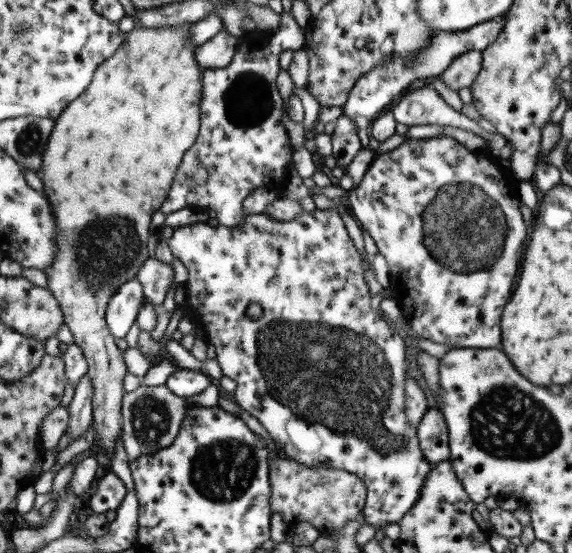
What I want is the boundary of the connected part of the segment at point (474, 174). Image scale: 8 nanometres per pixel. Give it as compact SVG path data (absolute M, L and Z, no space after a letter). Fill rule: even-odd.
M437 135L435 137L424 138L424 139L408 139L401 145L398 145L395 149L387 151L373 158L366 170L363 179L359 182L359 185L350 192L348 196L350 202L350 211L355 215L355 218L361 222L361 229L366 231L370 237L373 238L373 242L377 245L378 253L385 257L388 262L388 268L390 272L390 286L393 290L394 298L398 299L399 306L402 309L405 319L412 332L418 337L428 339L436 344L444 344L444 346L454 348L498 348L500 346L500 312L502 312L502 306L508 302L510 298L510 288L512 288L512 280L520 268L520 256L522 256L522 246L524 246L524 238L526 238L526 224L523 221L521 212L519 211L519 204L521 203L518 199L518 192L516 191L516 185L520 180L516 180L514 176L506 169L503 168L498 159L491 155L488 148L481 148L479 150L472 151L472 148L468 148L468 144L460 144L460 140L452 139L452 136Z

